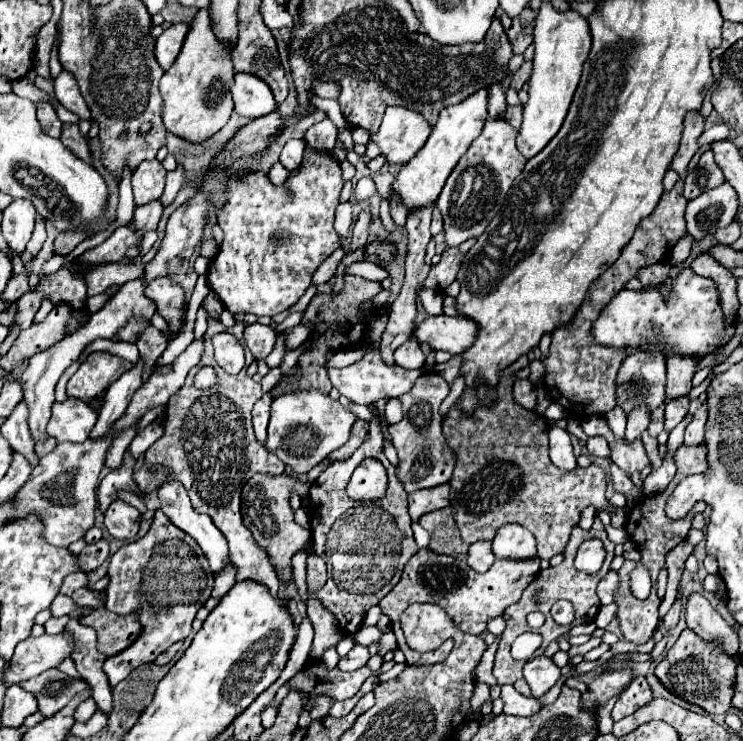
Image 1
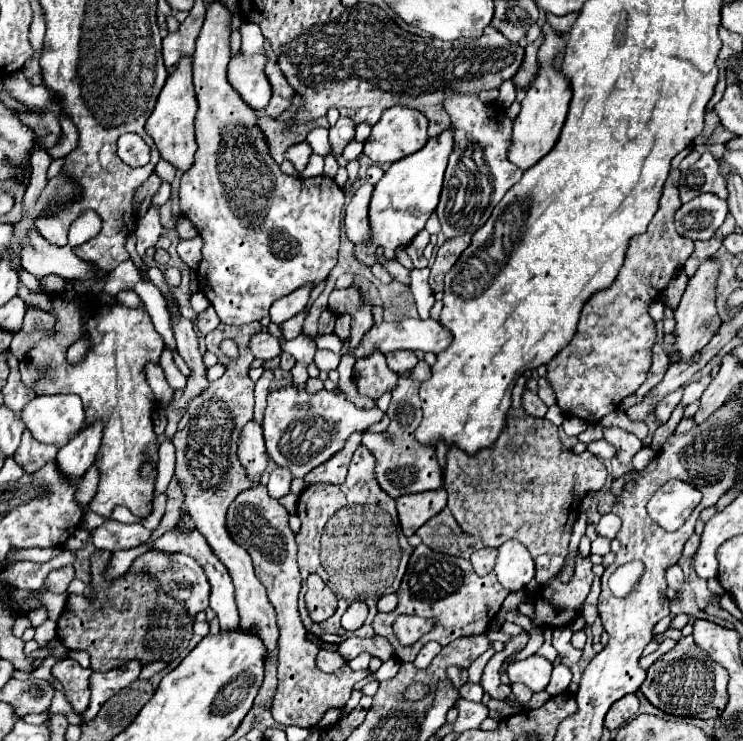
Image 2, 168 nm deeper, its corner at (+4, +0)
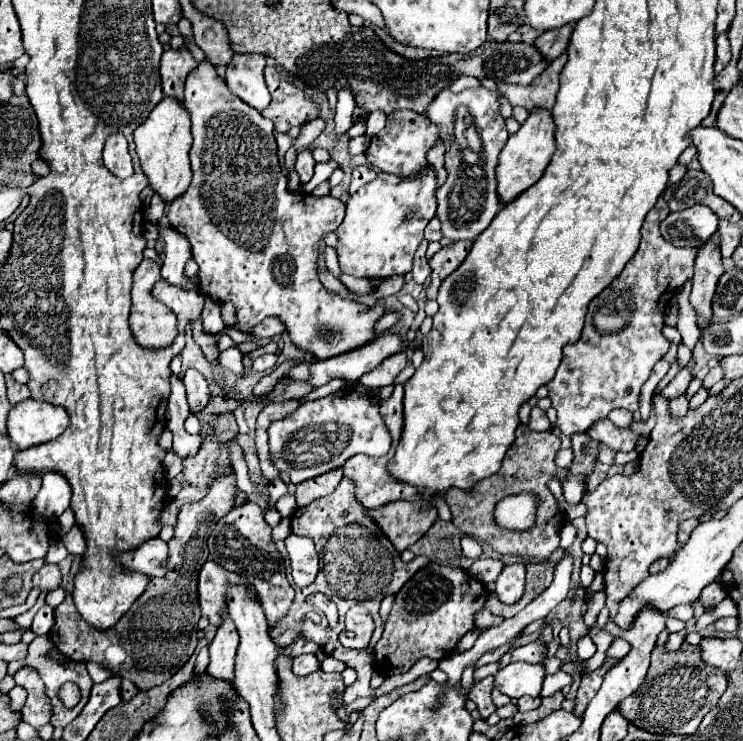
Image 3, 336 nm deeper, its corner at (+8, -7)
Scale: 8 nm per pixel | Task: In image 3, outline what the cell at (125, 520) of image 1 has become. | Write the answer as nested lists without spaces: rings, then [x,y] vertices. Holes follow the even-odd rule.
[[[154,538],[144,542],[138,550],[130,554],[118,554],[118,558],[132,570],[138,570],[148,576],[166,576],[166,560],[168,560],[168,546],[164,540]]]

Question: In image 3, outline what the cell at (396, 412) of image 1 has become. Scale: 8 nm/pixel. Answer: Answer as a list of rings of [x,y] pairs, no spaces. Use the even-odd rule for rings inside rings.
[[[346,386],[326,398],[304,402],[294,414],[272,422],[268,428],[268,444],[274,466],[288,472],[294,484],[300,484],[344,466],[356,454],[384,456],[390,448],[390,434],[378,414],[378,404],[370,396]]]

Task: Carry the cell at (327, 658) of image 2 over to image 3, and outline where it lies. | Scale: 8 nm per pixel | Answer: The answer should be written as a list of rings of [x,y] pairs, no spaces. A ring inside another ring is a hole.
[[[304,654],[304,656],[298,656],[292,660],[292,672],[296,676],[308,676],[312,672],[316,672],[320,668],[320,662],[314,654]]]

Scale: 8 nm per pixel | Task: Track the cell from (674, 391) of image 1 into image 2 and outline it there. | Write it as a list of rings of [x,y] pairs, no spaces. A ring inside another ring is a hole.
[[[712,259],[704,261],[704,263],[698,267],[696,275],[688,281],[688,287],[686,287],[686,291],[684,291],[684,295],[682,295],[682,301],[680,301],[678,309],[674,311],[676,327],[674,327],[672,335],[674,335],[674,347],[678,349],[680,361],[690,361],[690,359],[694,359],[694,357],[702,351],[702,347],[716,335],[716,331],[718,331],[720,325],[722,325],[722,319],[720,319],[720,315],[718,315],[718,311],[716,311],[716,305],[714,305],[714,299],[716,299],[714,289],[716,289],[718,271],[720,271],[718,263],[714,263]]]

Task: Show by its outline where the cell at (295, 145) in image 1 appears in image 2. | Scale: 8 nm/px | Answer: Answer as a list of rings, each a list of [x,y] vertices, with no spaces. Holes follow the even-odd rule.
[[[302,141],[302,143],[296,143],[296,145],[288,147],[288,151],[284,153],[284,159],[288,159],[288,161],[294,165],[294,169],[296,169],[296,171],[304,171],[304,167],[306,167],[306,163],[308,163],[310,153],[312,153],[310,145]]]

